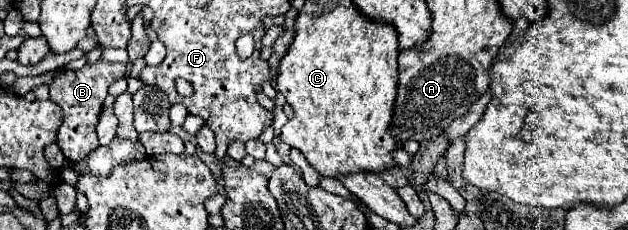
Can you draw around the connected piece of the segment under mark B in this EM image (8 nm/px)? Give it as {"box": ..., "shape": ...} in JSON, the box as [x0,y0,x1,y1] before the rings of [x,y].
{"box":[50,61,126,163],"shape":[[[98,61],[94,65],[84,65],[78,71],[62,71],[52,79],[50,99],[60,105],[64,113],[62,125],[58,129],[58,145],[66,159],[80,163],[86,159],[86,155],[90,155],[90,151],[94,151],[94,147],[100,145],[96,137],[96,123],[102,111],[102,103],[108,97],[108,87],[122,77],[126,77],[126,65]]]}

